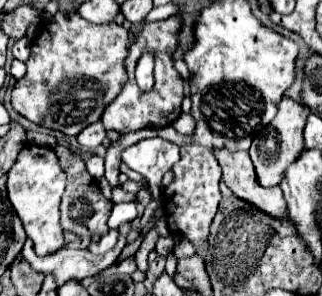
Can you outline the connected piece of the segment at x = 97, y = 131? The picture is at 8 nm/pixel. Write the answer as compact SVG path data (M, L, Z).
M94 122L94 124L86 126L86 128L78 134L76 140L78 140L78 144L80 144L82 148L86 148L86 150L96 150L96 148L102 144L104 136L106 136L104 126L102 126L100 122Z

